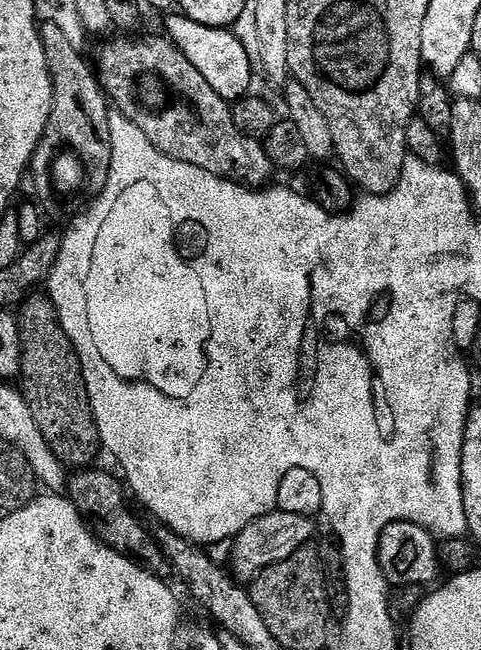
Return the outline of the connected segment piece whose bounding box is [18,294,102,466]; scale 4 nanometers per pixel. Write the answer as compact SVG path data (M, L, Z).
M40 295L29 296L18 312L20 341L24 351L20 376L28 383L27 401L54 455L68 466L88 466L102 452L102 441L100 431L96 429L92 405L88 403L84 376L80 373L80 355L60 325L56 305L47 295Z

